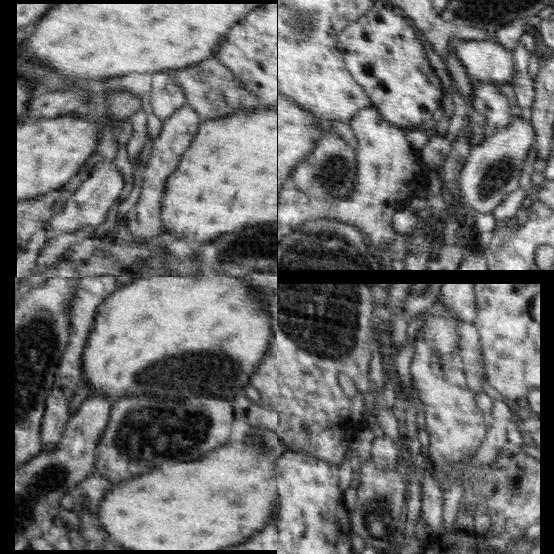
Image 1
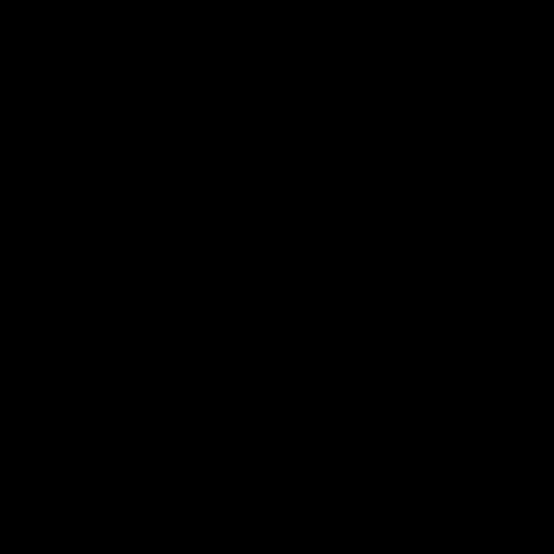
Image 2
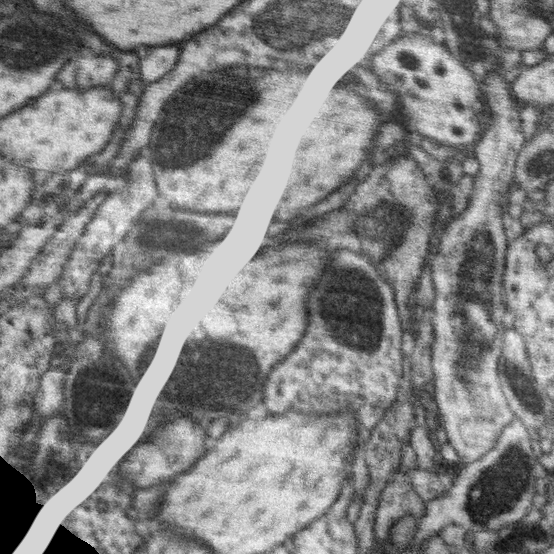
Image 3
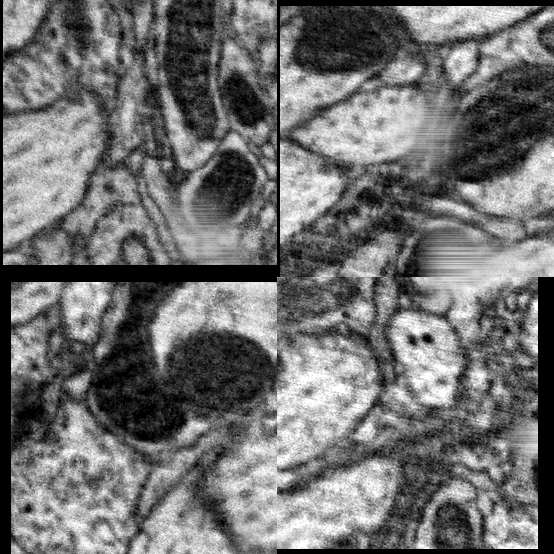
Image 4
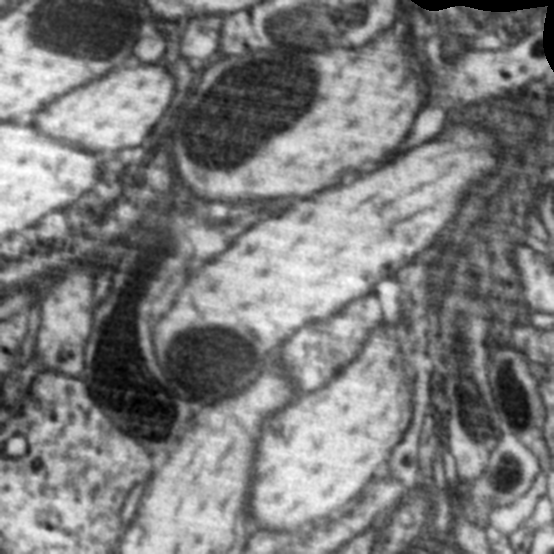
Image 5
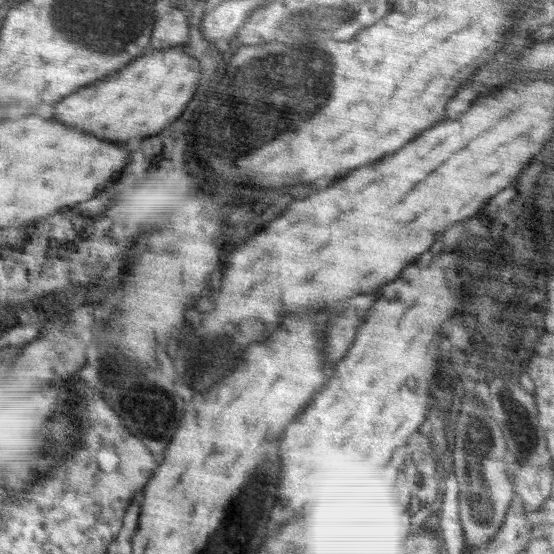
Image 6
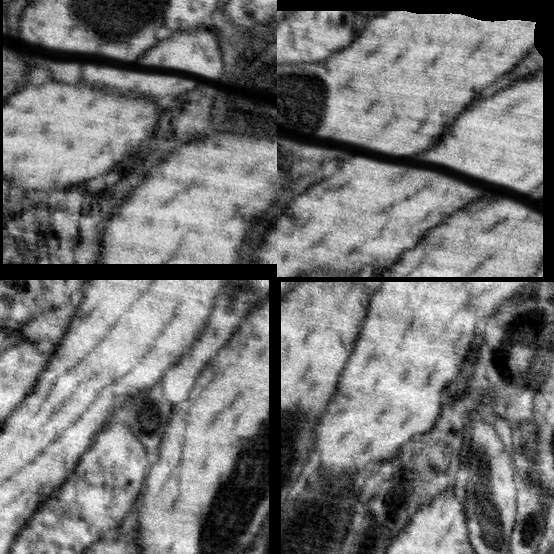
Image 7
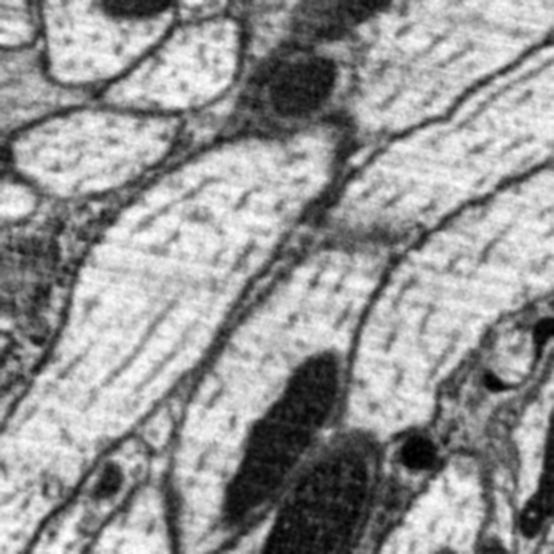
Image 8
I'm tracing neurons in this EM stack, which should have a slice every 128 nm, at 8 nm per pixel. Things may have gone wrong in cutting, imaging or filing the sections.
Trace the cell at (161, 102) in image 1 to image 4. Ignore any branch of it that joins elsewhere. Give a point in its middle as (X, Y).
(462, 60)

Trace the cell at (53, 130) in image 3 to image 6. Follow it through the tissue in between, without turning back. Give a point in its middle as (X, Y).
(153, 91)

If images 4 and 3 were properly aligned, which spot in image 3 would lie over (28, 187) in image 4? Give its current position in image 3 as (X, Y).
(305, 479)

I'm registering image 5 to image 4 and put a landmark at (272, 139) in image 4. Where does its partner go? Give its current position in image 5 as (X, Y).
(546, 429)

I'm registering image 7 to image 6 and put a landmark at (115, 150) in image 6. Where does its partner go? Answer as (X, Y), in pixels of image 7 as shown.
(122, 122)

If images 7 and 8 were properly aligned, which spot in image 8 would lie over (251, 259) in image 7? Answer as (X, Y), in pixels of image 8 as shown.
(245, 284)

